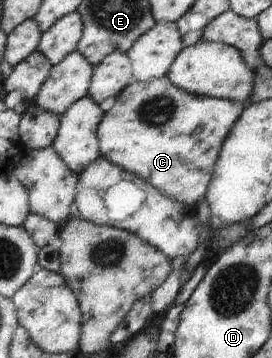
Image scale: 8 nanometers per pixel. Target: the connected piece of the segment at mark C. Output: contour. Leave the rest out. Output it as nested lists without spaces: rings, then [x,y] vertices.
[[[166,76],[147,82],[133,82],[119,94],[112,109],[102,116],[97,127],[101,156],[132,172],[172,199],[189,207],[204,198],[223,141],[239,118],[245,104],[239,101],[199,96],[177,88]]]

